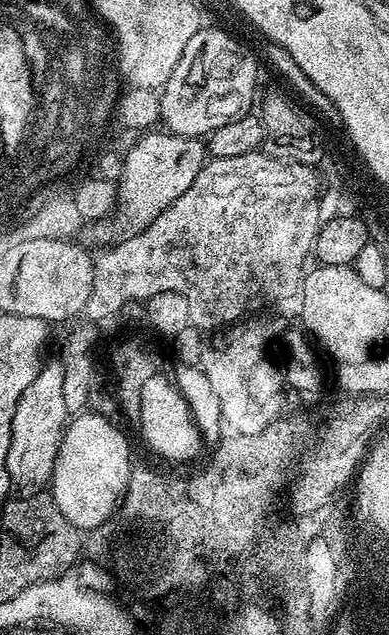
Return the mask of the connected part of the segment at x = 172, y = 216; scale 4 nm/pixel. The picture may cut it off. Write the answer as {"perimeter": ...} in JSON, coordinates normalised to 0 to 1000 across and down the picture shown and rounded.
{"perimeter":[[[658,236],[614,247],[540,249],[530,255],[527,265],[512,272],[512,279],[501,279],[491,298],[481,298],[481,304],[470,304],[470,310],[460,310],[460,317],[442,320],[427,332],[409,335],[409,342],[398,342],[398,348],[388,348],[388,354],[378,354],[378,361],[368,361],[355,370],[342,370],[334,376],[293,381],[288,384],[293,389],[275,391],[260,403],[252,400],[239,409],[234,468],[224,468],[224,480],[213,491],[216,501],[229,506],[280,502],[290,494],[298,498],[308,493],[316,480],[329,477],[378,474],[398,461],[460,461],[470,468],[481,468],[481,480],[491,485],[488,510],[519,524],[537,524],[550,518],[576,518],[627,504],[643,493],[661,493],[668,483],[681,483],[689,477],[712,477],[720,471],[748,469],[751,465],[756,469],[779,444],[779,435],[789,427],[784,413],[797,413],[805,400],[805,381],[828,354],[820,342],[825,309],[820,293],[815,294],[820,276],[792,257],[771,254],[740,257],[733,250],[699,250],[692,244],[671,243],[668,236]]]}

